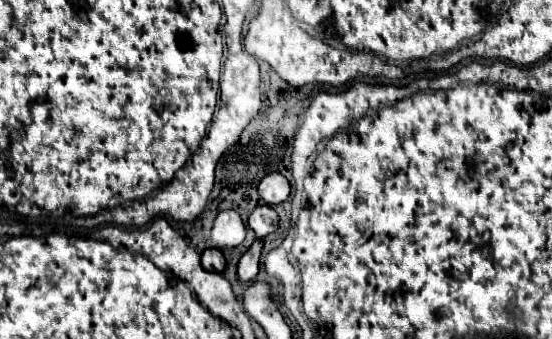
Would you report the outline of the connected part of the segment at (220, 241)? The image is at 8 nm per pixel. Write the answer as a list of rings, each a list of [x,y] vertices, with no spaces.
[[[235,210],[219,212],[211,230],[211,238],[217,248],[235,248],[245,240],[245,224]]]

